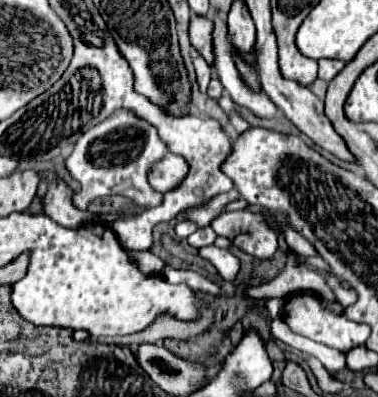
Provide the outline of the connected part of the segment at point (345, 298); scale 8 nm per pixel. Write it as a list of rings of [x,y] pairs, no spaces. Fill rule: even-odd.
[[[323,273],[323,275],[325,275],[325,279],[327,279],[327,283],[333,287],[335,295],[337,295],[337,299],[339,299],[339,303],[341,303],[343,307],[349,307],[349,305],[353,305],[353,303],[357,301],[357,293],[355,293],[355,291],[351,291],[351,289],[341,287],[341,283],[337,281],[337,277],[327,275],[327,273]]]

